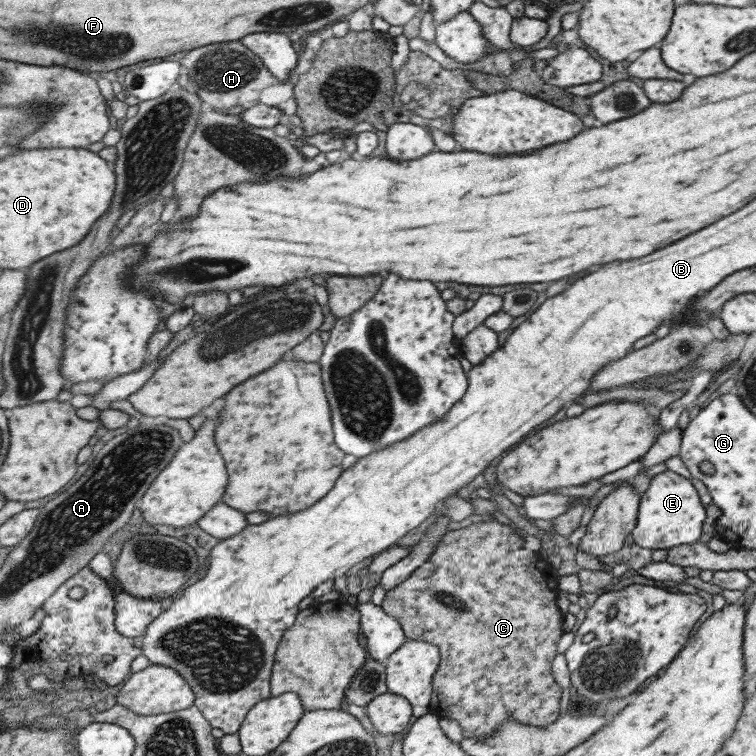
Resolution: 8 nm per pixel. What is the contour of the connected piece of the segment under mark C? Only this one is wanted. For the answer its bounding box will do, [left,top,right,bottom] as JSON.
[380,517,563,738]

